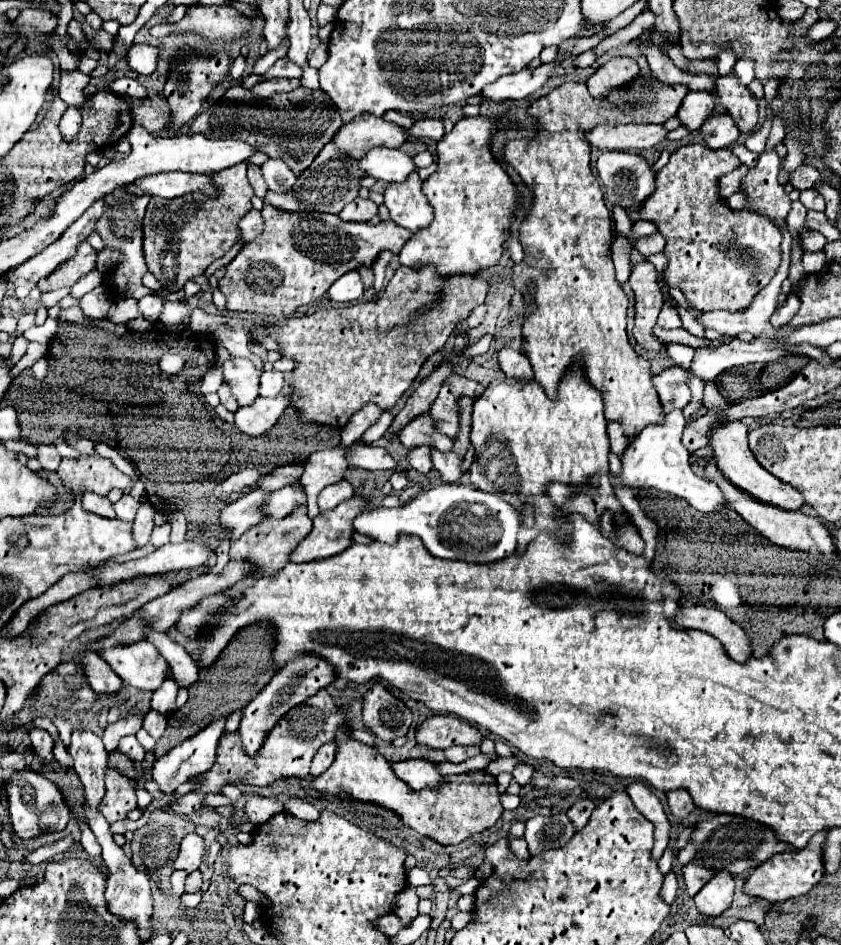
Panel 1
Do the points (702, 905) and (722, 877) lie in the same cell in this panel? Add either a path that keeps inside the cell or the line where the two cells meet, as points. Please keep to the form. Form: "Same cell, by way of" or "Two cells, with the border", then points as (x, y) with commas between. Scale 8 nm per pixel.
Same cell, by way of (718, 897)

